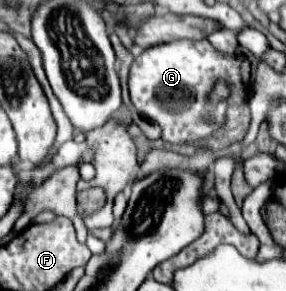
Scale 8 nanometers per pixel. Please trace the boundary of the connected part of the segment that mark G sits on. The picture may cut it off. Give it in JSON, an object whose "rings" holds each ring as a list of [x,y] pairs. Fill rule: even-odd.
{"rings":[[[207,39],[203,41],[171,41],[145,49],[135,57],[129,71],[129,93],[135,109],[161,127],[161,139],[167,143],[185,143],[205,139],[215,133],[225,121],[225,109],[229,105],[241,105],[247,97],[245,83],[239,75],[239,59],[219,55]],[[217,81],[229,85],[229,97],[217,103],[211,101],[211,93]]]}

